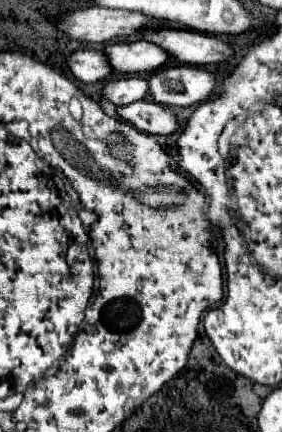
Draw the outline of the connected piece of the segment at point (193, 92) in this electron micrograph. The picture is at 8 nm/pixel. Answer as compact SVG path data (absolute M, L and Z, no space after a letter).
M170 65L148 79L154 101L172 107L190 107L204 103L216 89L216 77L200 67Z

